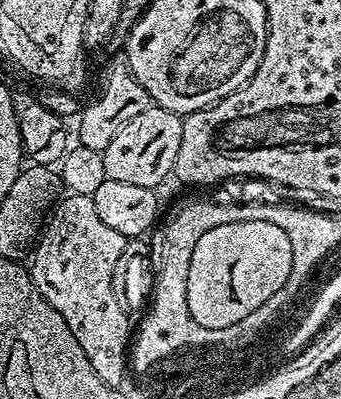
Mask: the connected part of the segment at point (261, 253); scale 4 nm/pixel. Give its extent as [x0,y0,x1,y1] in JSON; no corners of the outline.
[189,221,294,329]

